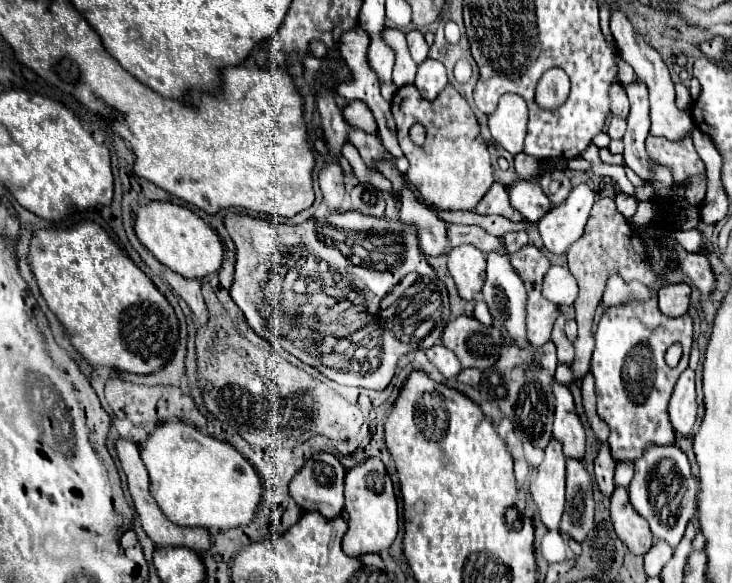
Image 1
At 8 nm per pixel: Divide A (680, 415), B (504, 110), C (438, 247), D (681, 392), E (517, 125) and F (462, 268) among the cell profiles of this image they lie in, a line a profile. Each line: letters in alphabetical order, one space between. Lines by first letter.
A D
B E
C
F

